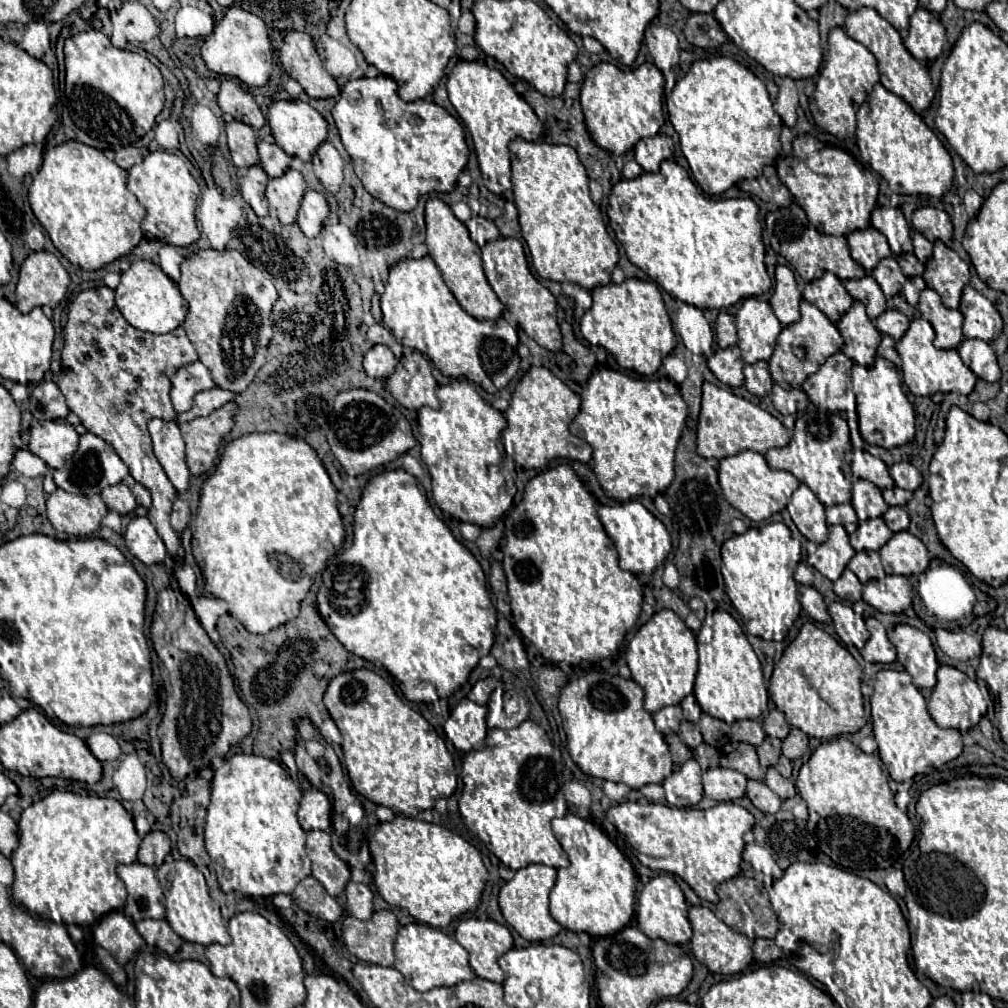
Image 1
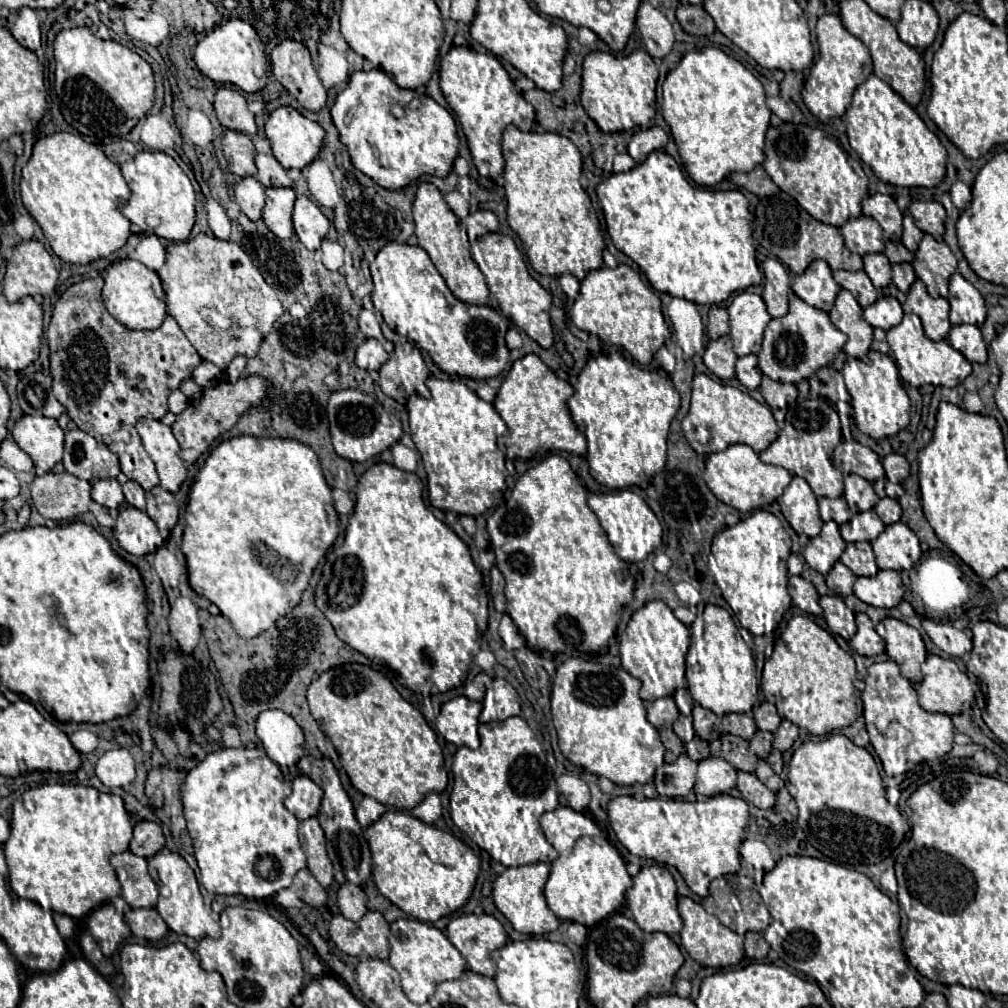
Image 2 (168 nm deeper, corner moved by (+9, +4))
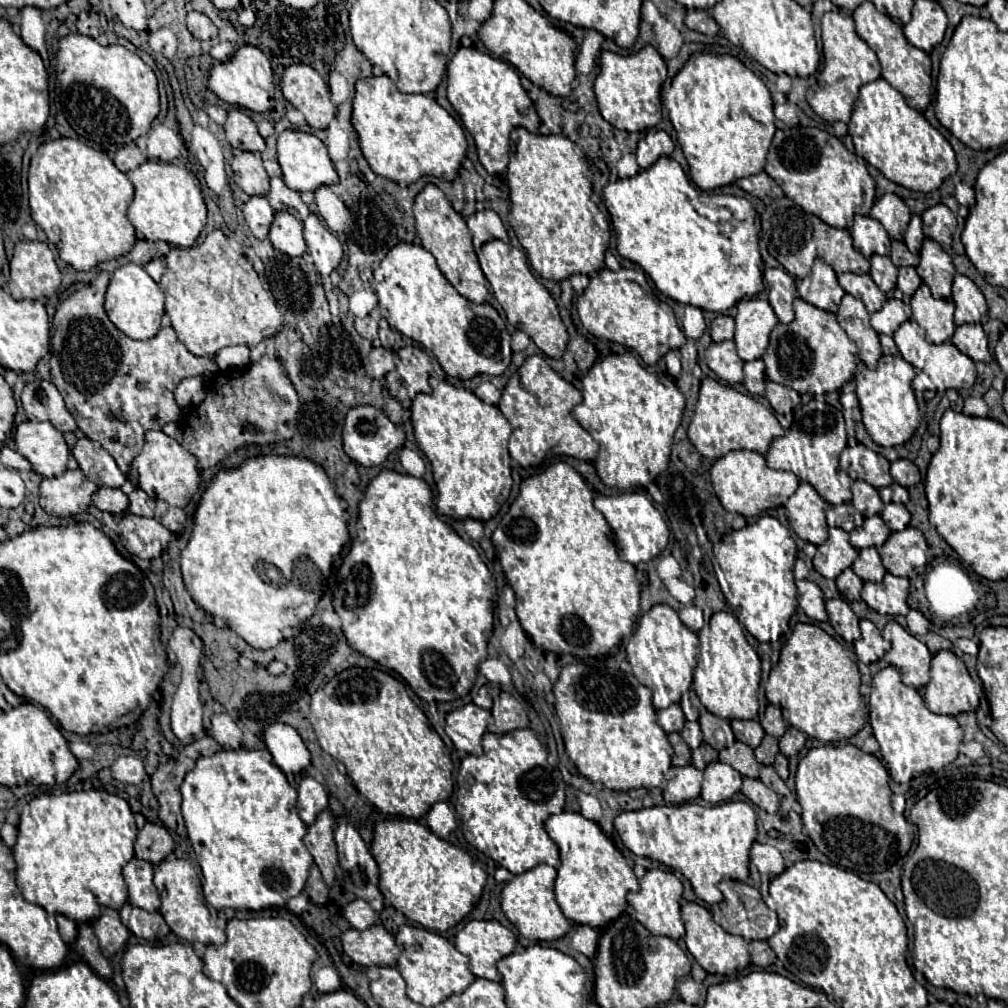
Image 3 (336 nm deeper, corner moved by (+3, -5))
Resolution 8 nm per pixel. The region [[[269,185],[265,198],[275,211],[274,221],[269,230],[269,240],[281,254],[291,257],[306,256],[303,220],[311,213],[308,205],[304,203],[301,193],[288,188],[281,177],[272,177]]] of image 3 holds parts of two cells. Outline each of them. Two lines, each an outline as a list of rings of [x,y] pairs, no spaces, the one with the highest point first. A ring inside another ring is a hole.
[[[272,177],[269,185],[270,188],[265,198],[275,212],[291,211],[301,221],[308,218],[311,211],[308,209],[308,205],[304,203],[301,193],[288,188],[281,177]]]
[[[291,211],[275,212],[269,230],[269,240],[281,254],[291,257],[306,256],[303,221],[298,220]]]

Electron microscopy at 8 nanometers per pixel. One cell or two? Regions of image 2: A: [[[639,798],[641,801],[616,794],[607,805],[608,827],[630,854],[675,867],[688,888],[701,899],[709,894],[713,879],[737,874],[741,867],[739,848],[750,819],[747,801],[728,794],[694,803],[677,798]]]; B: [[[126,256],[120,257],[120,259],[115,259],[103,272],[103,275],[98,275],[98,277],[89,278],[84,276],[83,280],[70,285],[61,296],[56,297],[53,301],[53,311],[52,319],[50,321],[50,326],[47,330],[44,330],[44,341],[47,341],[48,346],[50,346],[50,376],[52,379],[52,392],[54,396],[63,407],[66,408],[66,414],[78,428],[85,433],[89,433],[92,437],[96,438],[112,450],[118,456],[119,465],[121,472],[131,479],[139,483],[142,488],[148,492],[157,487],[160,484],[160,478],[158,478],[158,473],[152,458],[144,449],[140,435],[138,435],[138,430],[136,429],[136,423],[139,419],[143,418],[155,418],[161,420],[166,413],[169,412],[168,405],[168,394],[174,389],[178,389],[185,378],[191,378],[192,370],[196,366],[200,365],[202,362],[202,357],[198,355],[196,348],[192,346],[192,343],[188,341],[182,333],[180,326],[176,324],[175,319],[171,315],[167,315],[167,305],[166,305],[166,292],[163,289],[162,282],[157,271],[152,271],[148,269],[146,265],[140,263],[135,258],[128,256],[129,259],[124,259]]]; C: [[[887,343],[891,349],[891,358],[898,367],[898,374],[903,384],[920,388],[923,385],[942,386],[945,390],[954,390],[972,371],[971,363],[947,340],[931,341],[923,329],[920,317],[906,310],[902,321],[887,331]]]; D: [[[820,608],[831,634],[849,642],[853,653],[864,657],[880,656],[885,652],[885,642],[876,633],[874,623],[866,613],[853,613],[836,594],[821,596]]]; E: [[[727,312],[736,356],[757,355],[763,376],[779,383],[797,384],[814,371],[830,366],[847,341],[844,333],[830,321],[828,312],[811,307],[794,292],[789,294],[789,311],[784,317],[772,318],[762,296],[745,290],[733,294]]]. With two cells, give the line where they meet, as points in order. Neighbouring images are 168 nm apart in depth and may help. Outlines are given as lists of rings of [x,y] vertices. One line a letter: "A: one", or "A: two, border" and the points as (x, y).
A: one
B: two, border (103, 274), (101, 289), (103, 305), (125, 326), (134, 329), (156, 328), (167, 315)
C: one
D: two, border (855, 613), (854, 622), (856, 630), (849, 641)
E: two, border (772, 318), (763, 330), (761, 346), (757, 354)

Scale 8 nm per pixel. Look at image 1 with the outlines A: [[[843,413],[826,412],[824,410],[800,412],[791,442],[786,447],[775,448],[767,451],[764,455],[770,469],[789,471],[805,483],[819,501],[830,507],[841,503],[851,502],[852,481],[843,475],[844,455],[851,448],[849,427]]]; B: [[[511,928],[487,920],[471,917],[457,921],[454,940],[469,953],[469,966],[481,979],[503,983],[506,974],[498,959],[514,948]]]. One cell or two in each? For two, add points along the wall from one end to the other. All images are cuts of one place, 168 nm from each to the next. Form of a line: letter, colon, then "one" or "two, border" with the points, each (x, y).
A: one
B: one

